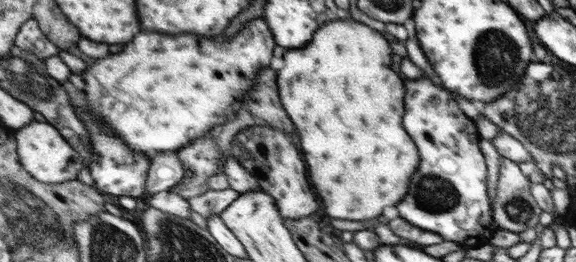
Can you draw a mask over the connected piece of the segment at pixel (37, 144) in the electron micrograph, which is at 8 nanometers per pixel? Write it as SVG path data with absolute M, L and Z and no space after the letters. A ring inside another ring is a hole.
M33 121L27 127L17 131L17 144L20 164L30 173L35 179L47 184L60 184L70 180L77 180L78 170L87 167L82 155L79 155L72 147L72 144L63 137L63 134L50 122Z

